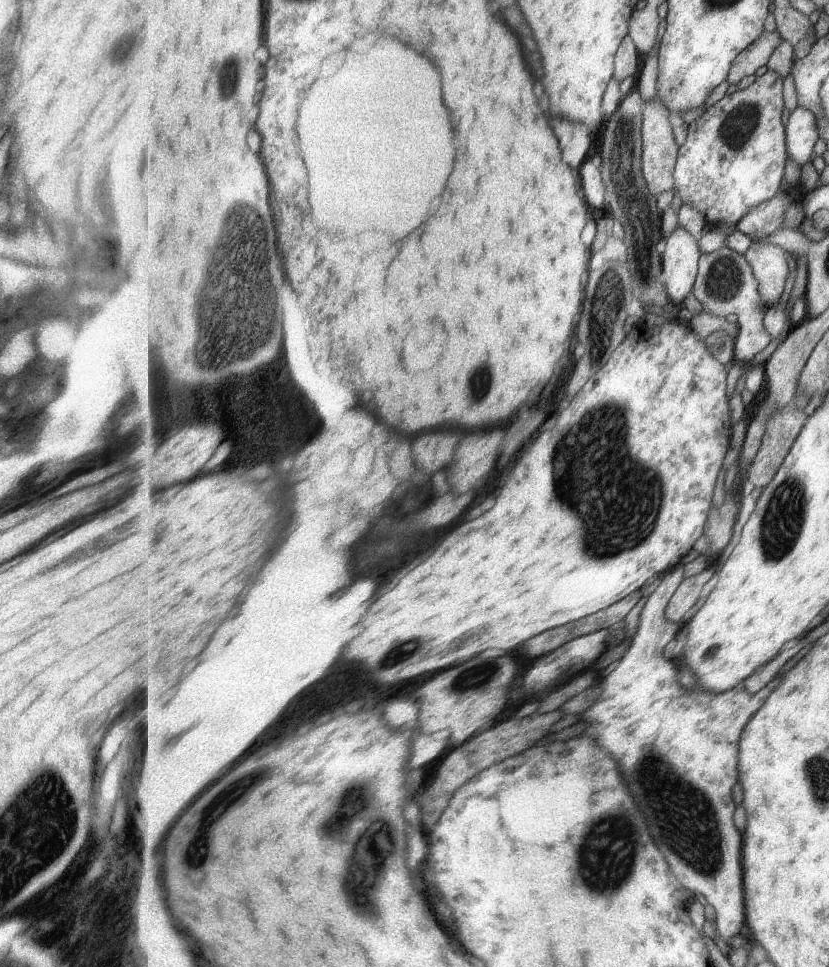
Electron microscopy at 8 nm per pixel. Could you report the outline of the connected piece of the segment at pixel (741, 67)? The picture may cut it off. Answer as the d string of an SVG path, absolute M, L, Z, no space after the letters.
M778 30L765 31L755 42L744 48L732 64L728 76L730 84L737 84L743 78L747 78L749 74L755 74L761 66L767 66L769 59L783 41L784 38Z

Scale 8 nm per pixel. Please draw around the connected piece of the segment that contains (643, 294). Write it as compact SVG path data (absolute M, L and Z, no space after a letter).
M634 86L622 100L621 106L606 121L606 129L602 138L603 156L599 157L600 167L606 186L606 208L614 214L616 219L624 223L626 236L628 239L629 260L627 264L634 276L634 298L640 300L645 305L669 304L669 295L666 291L665 281L663 280L662 255L658 254L657 244L663 240L661 232L662 212L657 208L657 196L648 187L643 169L642 156L644 153L644 138L642 137L642 126L644 121L644 101L641 92Z

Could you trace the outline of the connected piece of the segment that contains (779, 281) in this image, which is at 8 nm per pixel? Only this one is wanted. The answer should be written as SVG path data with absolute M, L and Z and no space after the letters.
M753 241L745 255L759 279L762 299L766 308L769 308L777 303L783 294L785 282L793 267L792 260L785 256L782 246L765 241Z

